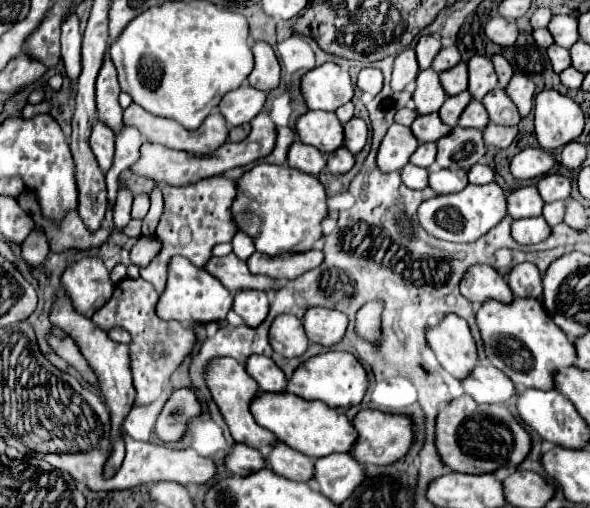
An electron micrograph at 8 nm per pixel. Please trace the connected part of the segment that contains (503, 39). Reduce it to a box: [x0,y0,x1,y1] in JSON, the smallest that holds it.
[485,17,519,47]

